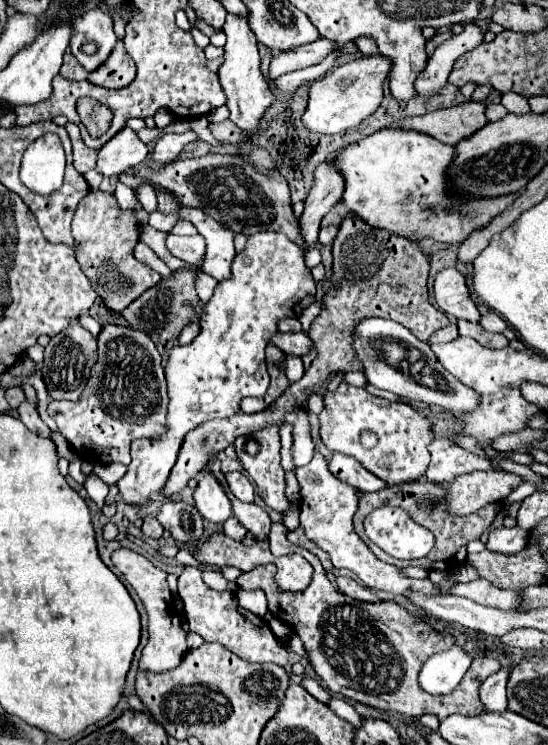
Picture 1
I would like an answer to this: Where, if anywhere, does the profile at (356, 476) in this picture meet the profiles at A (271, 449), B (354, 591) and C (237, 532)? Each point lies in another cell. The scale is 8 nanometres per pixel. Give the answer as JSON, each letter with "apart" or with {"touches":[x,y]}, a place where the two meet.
{"A":"apart","B":"apart","C":"apart"}

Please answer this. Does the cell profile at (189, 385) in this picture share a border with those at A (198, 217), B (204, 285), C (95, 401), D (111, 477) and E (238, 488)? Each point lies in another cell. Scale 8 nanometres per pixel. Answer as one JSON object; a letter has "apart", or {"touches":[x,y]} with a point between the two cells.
{"A":{"touches":[231,270]},"B":{"touches":[212,294]},"C":{"touches":[166,417]},"D":{"touches":[123,475]},"E":"apart"}

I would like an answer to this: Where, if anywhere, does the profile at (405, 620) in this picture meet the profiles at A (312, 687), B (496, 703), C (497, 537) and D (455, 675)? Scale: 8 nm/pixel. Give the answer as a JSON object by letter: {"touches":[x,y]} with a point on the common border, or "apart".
{"A":{"touches":[325,687]},"B":{"touches":[480,686]},"C":"apart","D":{"touches":[454,688]}}

